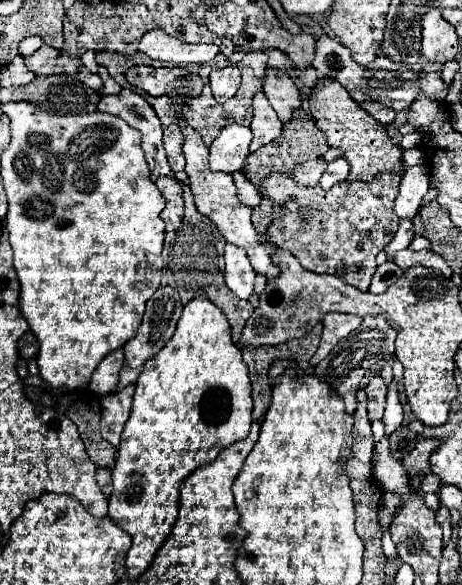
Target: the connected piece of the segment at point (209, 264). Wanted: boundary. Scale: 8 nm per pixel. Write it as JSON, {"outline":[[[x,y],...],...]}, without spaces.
{"outline":[[[179,183],[183,189],[183,201],[185,201],[185,217],[183,217],[183,227],[179,227],[175,231],[175,239],[169,245],[169,255],[167,255],[167,283],[179,291],[181,295],[181,303],[189,303],[191,299],[205,295],[209,301],[213,301],[229,319],[231,323],[231,337],[237,343],[239,341],[239,333],[243,329],[243,323],[249,319],[249,315],[253,313],[253,307],[249,301],[239,299],[235,293],[231,293],[231,289],[227,289],[227,285],[223,283],[223,247],[225,247],[225,239],[223,235],[217,231],[217,227],[213,225],[213,221],[209,221],[209,217],[203,217],[193,203],[193,193],[185,183]]]}

